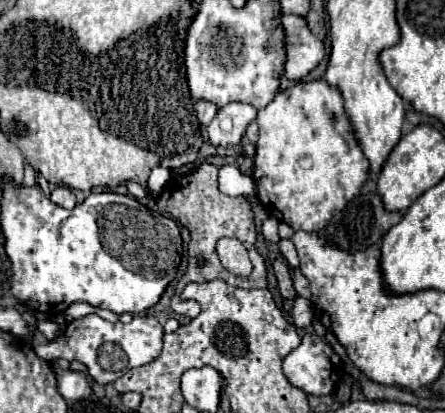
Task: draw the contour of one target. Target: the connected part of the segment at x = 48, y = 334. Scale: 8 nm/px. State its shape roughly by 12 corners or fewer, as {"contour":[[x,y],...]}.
{"contour":[[51,320],[38,323],[37,329],[48,340],[59,335],[61,327]]}

